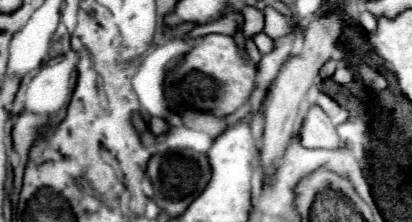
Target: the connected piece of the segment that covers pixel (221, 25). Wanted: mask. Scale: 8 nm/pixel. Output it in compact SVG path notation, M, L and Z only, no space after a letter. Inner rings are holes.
M226 16L222 20L216 20L212 24L204 24L204 26L196 26L194 30L188 32L188 38L190 40L196 40L200 36L206 36L206 34L226 34L226 36L234 36L238 32L238 24Z

